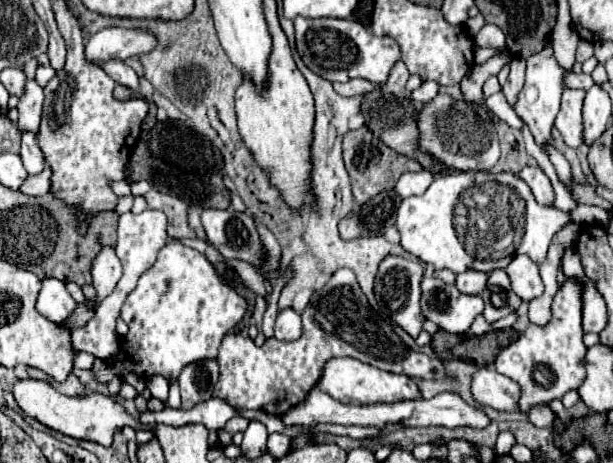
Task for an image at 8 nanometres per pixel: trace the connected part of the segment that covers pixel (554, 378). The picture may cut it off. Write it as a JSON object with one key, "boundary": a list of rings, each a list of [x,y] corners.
{"boundary":[[[566,280],[552,304],[552,320],[546,326],[530,324],[528,330],[510,346],[506,346],[496,358],[496,370],[510,376],[522,386],[522,412],[528,412],[534,404],[562,398],[568,390],[576,390],[586,378],[582,360],[586,346],[582,344],[582,286],[574,280]]]}

